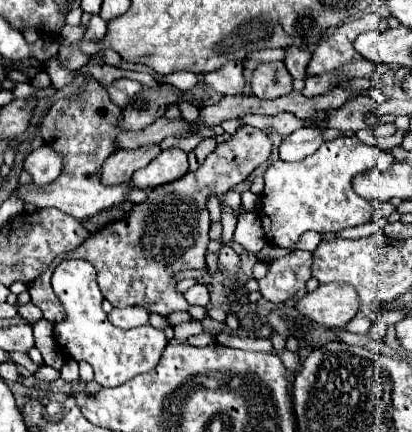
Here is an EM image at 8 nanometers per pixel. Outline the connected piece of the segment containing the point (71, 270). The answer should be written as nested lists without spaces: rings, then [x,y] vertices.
[[[63,259],[55,271],[53,271],[53,291],[59,297],[59,301],[63,303],[63,307],[67,309],[67,319],[55,325],[55,341],[59,343],[59,347],[63,349],[65,355],[69,355],[75,361],[87,361],[93,371],[95,371],[95,381],[101,383],[103,387],[117,387],[129,379],[133,379],[139,373],[147,373],[151,369],[155,369],[155,365],[159,363],[159,357],[163,355],[163,349],[167,345],[165,333],[159,329],[153,329],[149,323],[137,329],[117,329],[109,323],[107,313],[101,309],[103,303],[103,295],[99,291],[97,285],[97,273],[95,267],[89,261],[83,259]]]

